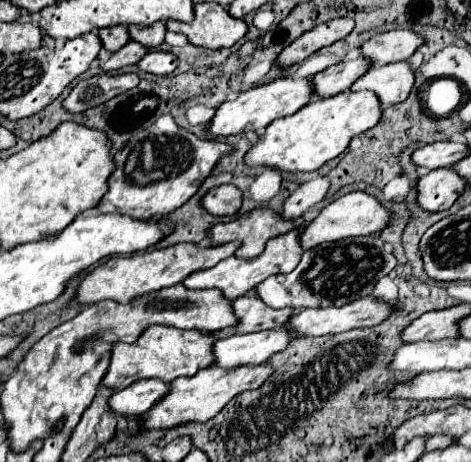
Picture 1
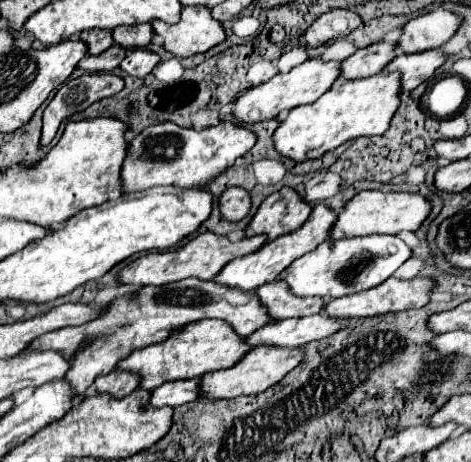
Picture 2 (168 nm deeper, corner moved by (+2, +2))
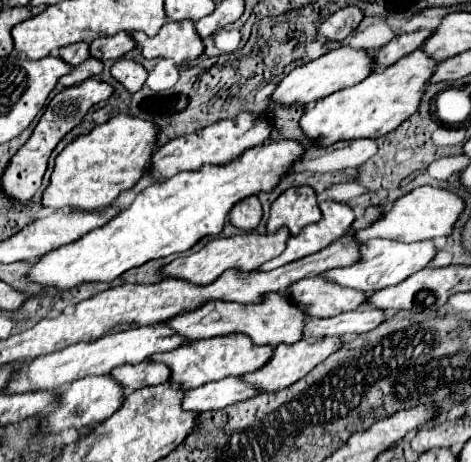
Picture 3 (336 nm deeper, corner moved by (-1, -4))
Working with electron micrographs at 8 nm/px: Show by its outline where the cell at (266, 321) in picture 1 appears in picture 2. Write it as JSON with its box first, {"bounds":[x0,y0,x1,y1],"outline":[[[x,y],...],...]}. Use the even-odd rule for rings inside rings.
{"bounds":[257,280,325,320],"outline":[[[275,280],[257,288],[257,294],[261,302],[267,306],[273,320],[319,314],[321,308],[325,308],[325,300],[317,300],[317,296],[311,296],[311,298],[293,296],[293,292],[285,288],[283,280]]]}

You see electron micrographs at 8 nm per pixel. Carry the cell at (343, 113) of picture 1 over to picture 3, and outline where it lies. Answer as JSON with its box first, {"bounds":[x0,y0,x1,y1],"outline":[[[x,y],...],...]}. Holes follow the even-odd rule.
{"bounds":[300,50,436,146],"outline":[[[416,50],[412,56],[404,56],[400,62],[372,72],[360,84],[352,88],[344,88],[318,100],[312,108],[304,112],[300,118],[300,128],[310,140],[320,140],[326,136],[326,146],[332,146],[342,140],[356,138],[380,138],[392,130],[396,130],[406,118],[410,118],[420,104],[426,82],[432,76],[436,62],[424,54],[424,50]]]}

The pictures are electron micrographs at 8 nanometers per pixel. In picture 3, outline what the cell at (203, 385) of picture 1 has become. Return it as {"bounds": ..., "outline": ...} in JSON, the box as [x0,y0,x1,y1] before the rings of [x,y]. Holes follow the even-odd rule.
{"bounds":[240,338,342,392],"outline":[[[312,338],[312,342],[298,340],[296,344],[278,344],[274,348],[272,358],[260,370],[256,370],[252,374],[244,374],[244,376],[240,376],[240,380],[254,386],[260,392],[278,392],[282,388],[288,388],[296,380],[304,378],[314,366],[318,366],[324,358],[328,358],[328,354],[338,350],[340,342],[342,342],[340,338]]]}

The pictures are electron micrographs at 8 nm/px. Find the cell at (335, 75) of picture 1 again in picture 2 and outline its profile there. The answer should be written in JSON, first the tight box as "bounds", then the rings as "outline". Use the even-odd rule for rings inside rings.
{"bounds":[341,42,397,80],"outline":[[[377,42],[367,48],[361,48],[353,56],[343,60],[341,74],[345,80],[373,76],[381,72],[397,56],[395,50],[397,50],[397,42]]]}

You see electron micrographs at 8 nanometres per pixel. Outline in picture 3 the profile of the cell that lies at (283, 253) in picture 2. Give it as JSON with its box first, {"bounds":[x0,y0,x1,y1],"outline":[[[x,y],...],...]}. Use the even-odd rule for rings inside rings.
{"bounds":[258,200,354,272],"outline":[[[332,200],[320,202],[318,206],[322,210],[322,218],[316,224],[308,224],[298,236],[290,236],[286,242],[286,250],[278,258],[262,264],[258,268],[260,272],[274,270],[274,268],[286,266],[290,262],[302,260],[306,256],[312,256],[312,254],[328,248],[334,240],[342,238],[348,232],[348,228],[354,222],[352,208],[348,208],[346,204],[340,204],[340,202],[332,202]]]}

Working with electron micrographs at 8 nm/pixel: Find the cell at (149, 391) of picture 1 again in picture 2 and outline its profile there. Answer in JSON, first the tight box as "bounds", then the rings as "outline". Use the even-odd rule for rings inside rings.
{"bounds":[149,380,201,408],"outline":[[[175,380],[175,382],[165,382],[161,388],[155,388],[151,392],[149,402],[157,408],[161,408],[161,406],[175,408],[175,406],[195,402],[197,398],[201,398],[197,380]]]}

